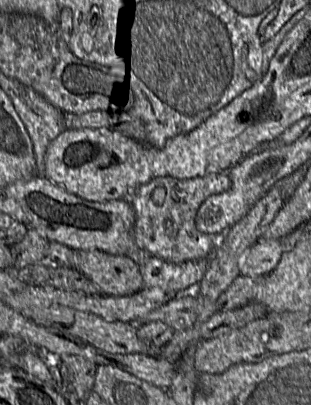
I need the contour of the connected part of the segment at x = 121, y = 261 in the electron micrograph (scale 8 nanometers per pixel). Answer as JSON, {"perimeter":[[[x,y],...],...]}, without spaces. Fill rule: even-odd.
{"perimeter":[[[75,250],[75,268],[101,291],[111,296],[133,295],[143,288],[141,266],[127,256],[111,255],[100,250]]]}

